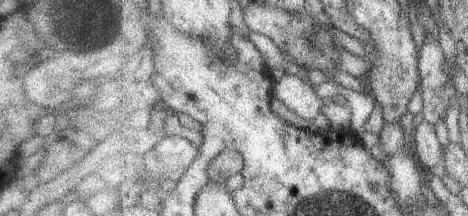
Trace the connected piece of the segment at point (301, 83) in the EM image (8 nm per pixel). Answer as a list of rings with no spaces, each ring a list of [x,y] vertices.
[[[295,69],[288,72],[276,84],[274,95],[289,110],[303,119],[308,119],[311,123],[319,113],[324,113],[323,109],[326,106],[326,100],[319,95],[317,86],[311,80],[297,75]]]

